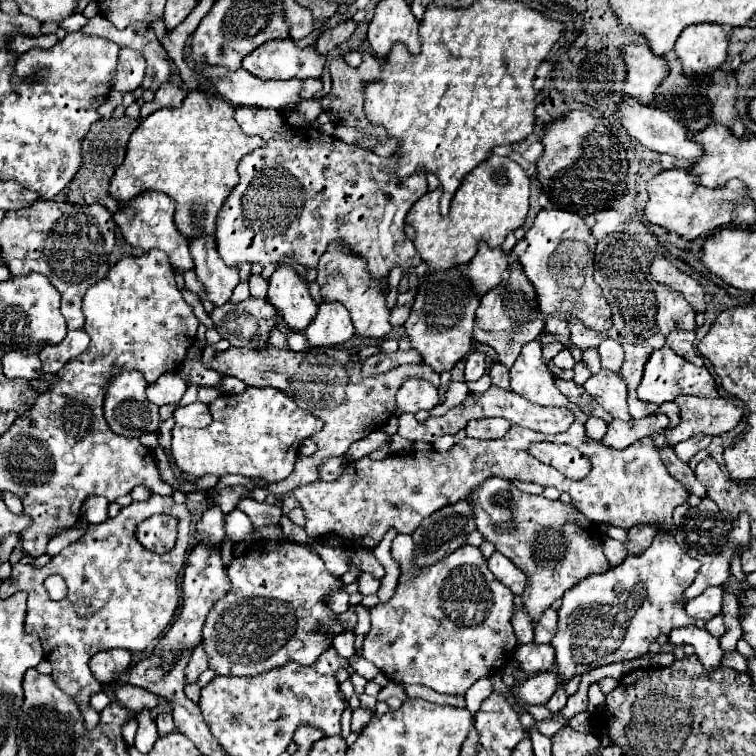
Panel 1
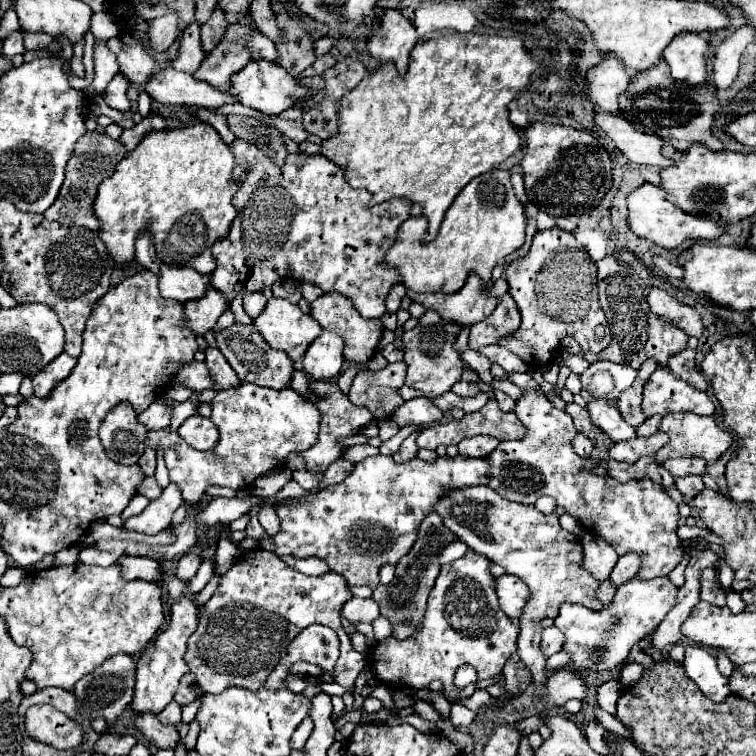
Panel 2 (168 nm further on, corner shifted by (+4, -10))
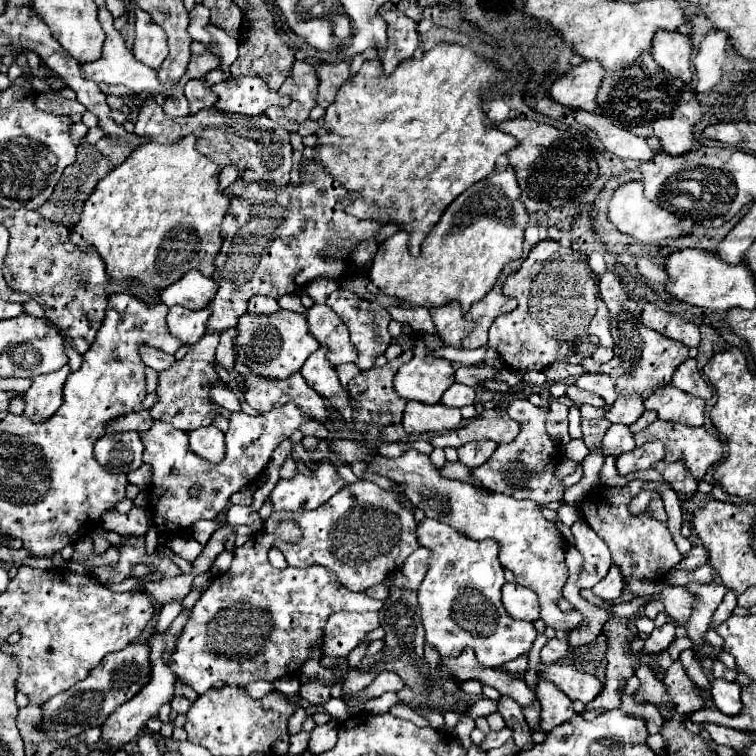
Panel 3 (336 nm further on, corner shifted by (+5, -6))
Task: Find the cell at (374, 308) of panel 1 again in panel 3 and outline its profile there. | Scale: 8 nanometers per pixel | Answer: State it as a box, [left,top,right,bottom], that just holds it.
[307,304,357,366]

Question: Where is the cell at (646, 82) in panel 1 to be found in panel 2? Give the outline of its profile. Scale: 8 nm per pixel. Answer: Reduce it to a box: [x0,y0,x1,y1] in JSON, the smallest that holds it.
[588,56,636,112]

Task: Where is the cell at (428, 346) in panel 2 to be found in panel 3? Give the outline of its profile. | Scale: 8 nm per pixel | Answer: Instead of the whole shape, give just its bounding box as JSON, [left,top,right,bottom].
[395,338,455,404]

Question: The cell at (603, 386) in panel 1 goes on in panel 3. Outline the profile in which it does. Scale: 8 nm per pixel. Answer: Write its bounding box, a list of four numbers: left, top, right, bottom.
[603,424,635,456]

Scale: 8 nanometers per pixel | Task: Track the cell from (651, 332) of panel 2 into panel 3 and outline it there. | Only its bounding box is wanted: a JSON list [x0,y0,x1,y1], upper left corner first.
[581,264,689,398]

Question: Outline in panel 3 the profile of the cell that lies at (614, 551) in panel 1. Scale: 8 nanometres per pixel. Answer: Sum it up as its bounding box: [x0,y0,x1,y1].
[581,590,637,710]

